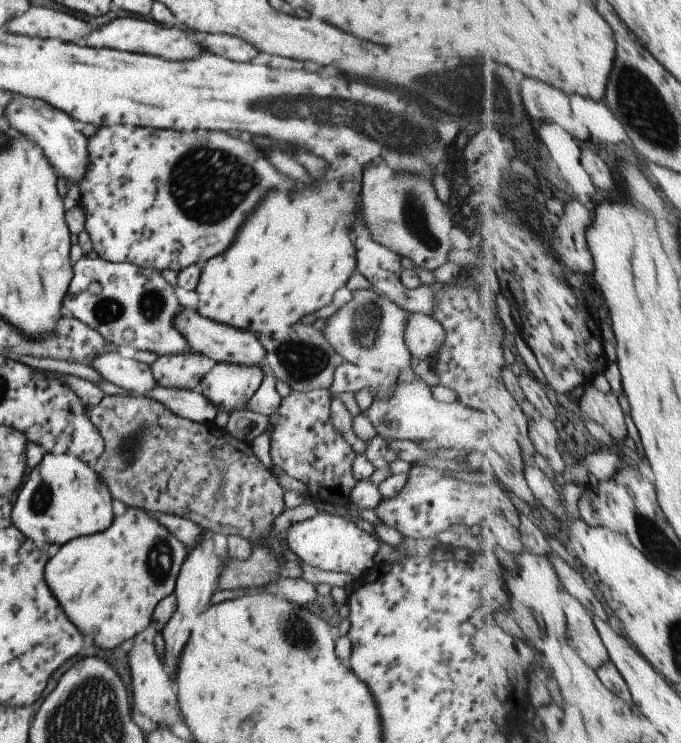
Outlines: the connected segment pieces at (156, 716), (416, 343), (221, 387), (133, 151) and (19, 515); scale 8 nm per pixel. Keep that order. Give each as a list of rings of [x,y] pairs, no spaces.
[[[152,628],[136,634],[132,638],[133,643],[130,648],[130,654],[126,656],[128,664],[130,664],[134,704],[136,704],[136,708],[144,716],[147,716],[155,723],[176,722],[178,712],[173,708],[176,708],[176,702],[178,702],[176,700],[178,698],[177,686],[175,680],[170,678],[168,671],[161,663],[160,656],[157,654],[155,648],[152,648],[150,638],[154,634],[156,632]]]
[[[406,312],[408,324],[404,330],[404,342],[410,350],[410,354],[418,360],[427,360],[432,363],[436,352],[442,348],[442,342],[446,340],[444,327],[440,322],[426,314]]]
[[[216,363],[214,368],[210,368],[203,376],[199,390],[208,398],[208,402],[216,408],[220,408],[220,412],[229,415],[231,412],[244,410],[252,398],[252,394],[258,390],[258,387],[264,382],[266,375],[260,366],[246,366],[246,364],[226,364]]]
[[[114,124],[105,126],[98,130],[98,136],[94,134],[88,142],[88,172],[82,178],[79,192],[79,205],[84,209],[85,231],[90,236],[93,246],[93,255],[113,263],[132,263],[140,268],[156,269],[156,272],[163,270],[173,270],[180,272],[183,268],[197,263],[203,265],[213,256],[218,256],[226,252],[226,248],[236,240],[240,228],[244,226],[246,218],[256,210],[258,202],[270,192],[270,190],[280,190],[280,192],[296,192],[298,186],[292,178],[280,174],[264,156],[254,152],[252,142],[242,142],[236,136],[230,136],[226,132],[206,132],[206,130],[196,130],[196,132],[174,132],[174,130],[152,130],[148,126],[134,126],[134,124]]]
[[[54,452],[28,469],[26,479],[13,497],[11,524],[27,538],[62,546],[108,528],[115,516],[113,506],[108,486],[104,486],[89,463]]]

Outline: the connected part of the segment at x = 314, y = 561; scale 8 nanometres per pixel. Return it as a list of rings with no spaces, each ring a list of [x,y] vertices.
[[[316,513],[312,518],[290,526],[286,534],[288,548],[305,566],[323,571],[350,574],[358,579],[374,566],[374,556],[380,549],[379,538],[367,525],[330,513]]]

